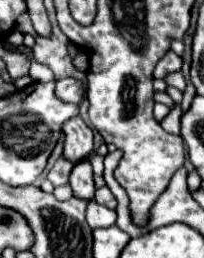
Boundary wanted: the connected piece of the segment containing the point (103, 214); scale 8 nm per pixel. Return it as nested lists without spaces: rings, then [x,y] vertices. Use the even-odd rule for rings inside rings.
[[[92,200],[86,210],[86,220],[88,220],[90,228],[108,228],[116,222],[116,212],[106,206],[100,206]]]

